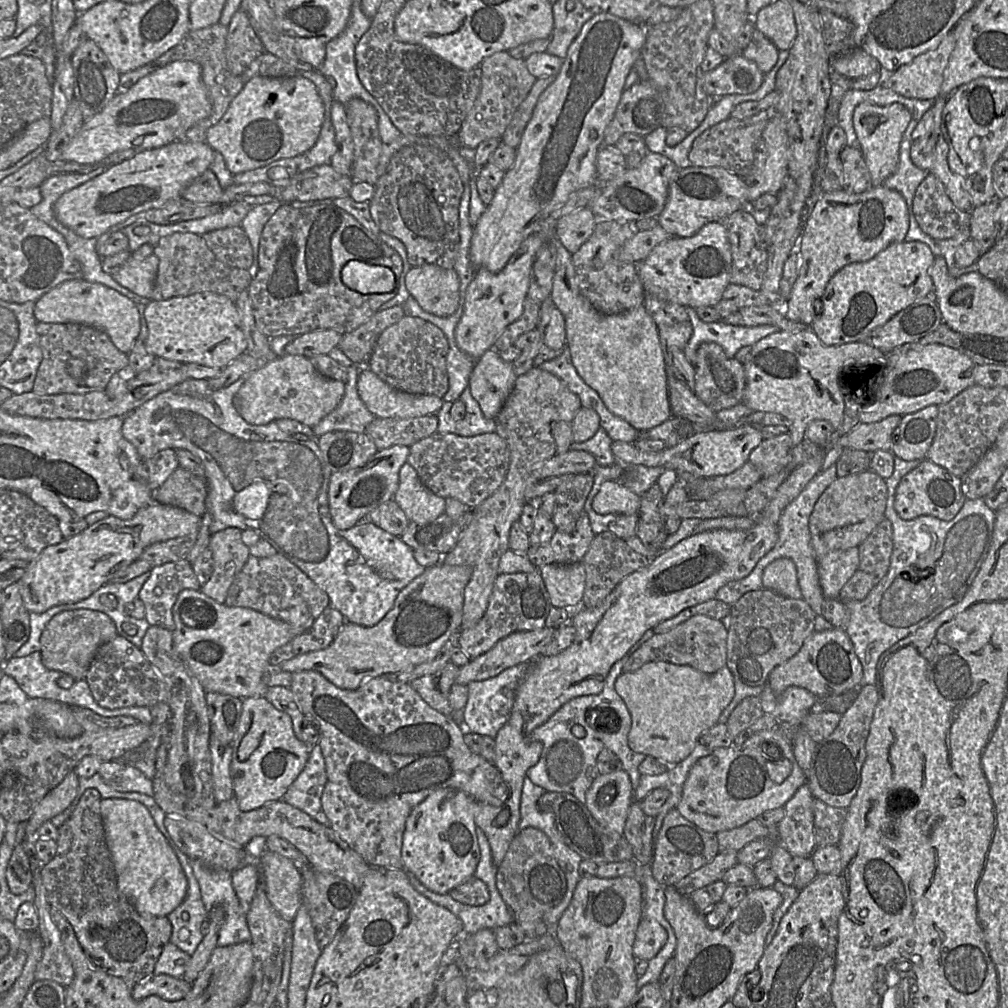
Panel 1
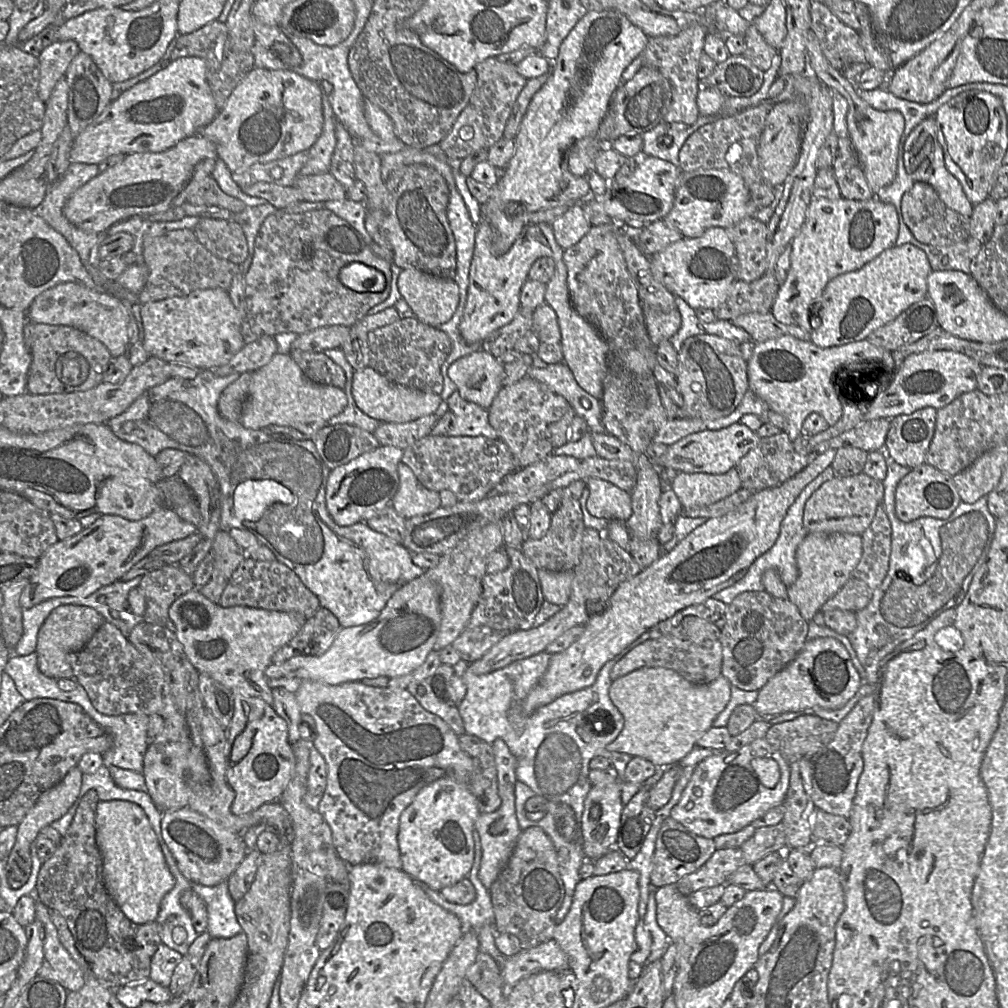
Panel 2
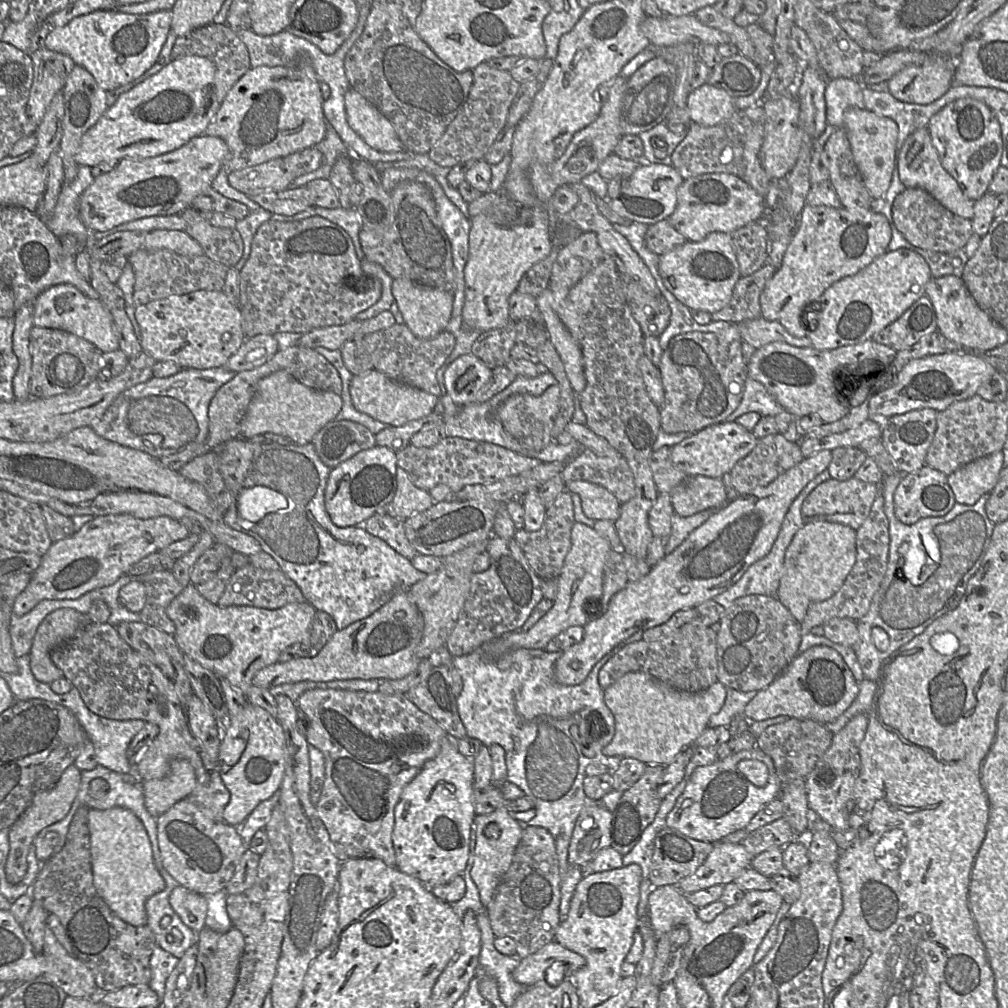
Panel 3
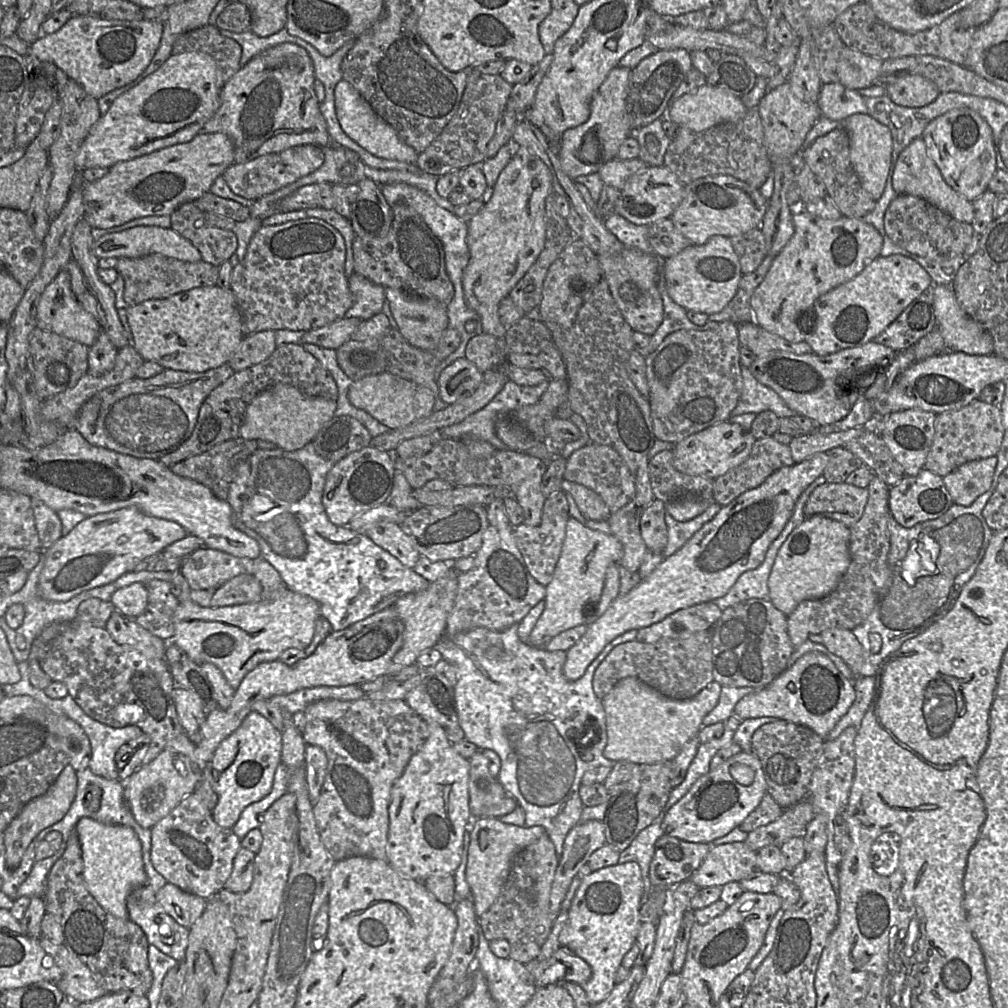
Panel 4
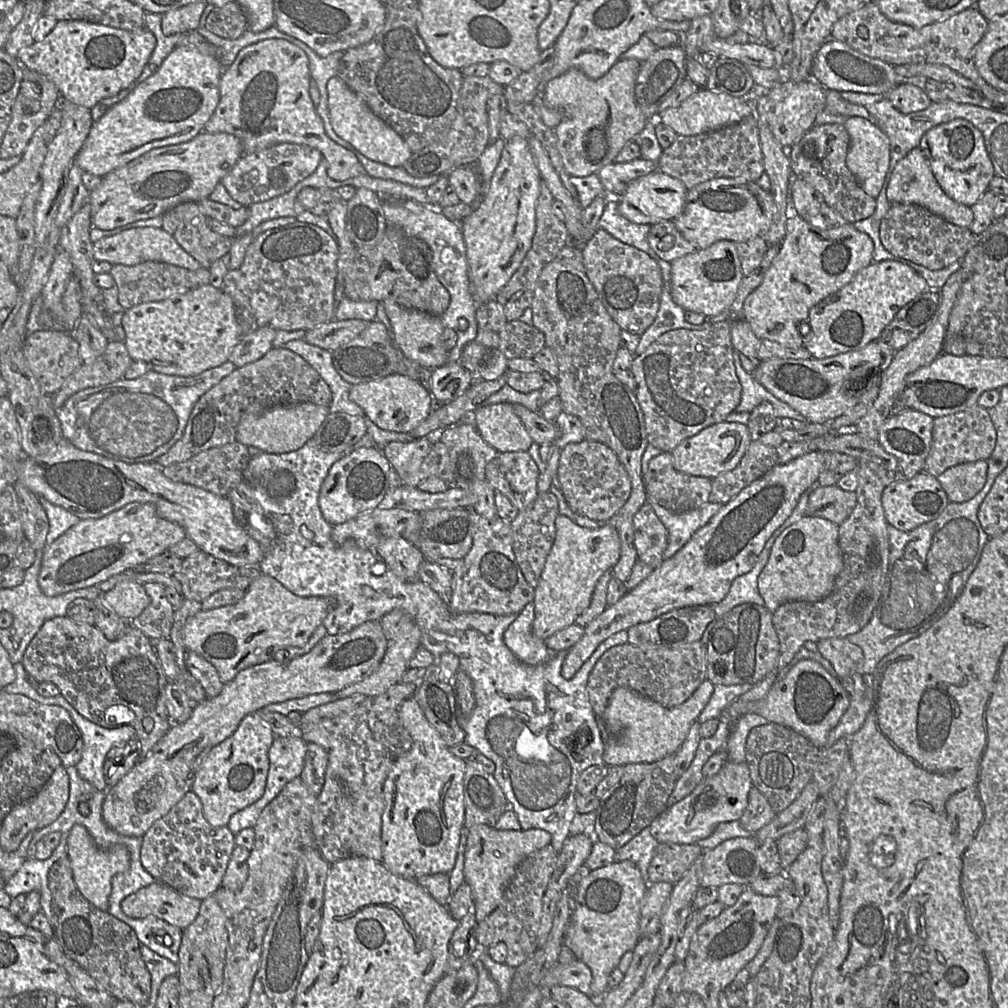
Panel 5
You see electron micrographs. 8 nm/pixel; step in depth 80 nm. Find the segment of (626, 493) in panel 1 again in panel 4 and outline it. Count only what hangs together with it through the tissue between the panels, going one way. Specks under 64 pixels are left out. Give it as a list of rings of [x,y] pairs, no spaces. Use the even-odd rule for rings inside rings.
[[[563,480],[561,491],[572,496],[579,511],[587,520],[608,520],[612,514],[595,491],[581,484]]]

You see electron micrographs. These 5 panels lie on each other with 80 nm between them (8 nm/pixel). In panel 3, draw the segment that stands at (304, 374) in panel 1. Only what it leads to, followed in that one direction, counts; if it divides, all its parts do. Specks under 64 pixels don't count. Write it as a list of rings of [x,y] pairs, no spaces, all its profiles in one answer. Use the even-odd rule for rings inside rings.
[[[285,370],[270,374],[258,382],[255,394],[241,421],[239,437],[250,439],[264,433],[289,438],[292,444],[310,443],[315,434],[333,421],[343,405],[341,395],[313,390],[293,378]]]

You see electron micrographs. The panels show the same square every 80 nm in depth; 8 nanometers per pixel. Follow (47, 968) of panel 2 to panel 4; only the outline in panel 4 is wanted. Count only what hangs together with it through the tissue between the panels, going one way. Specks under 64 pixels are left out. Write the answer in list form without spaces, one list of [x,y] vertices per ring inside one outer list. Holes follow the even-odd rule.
[[[44,936],[39,941],[46,954],[51,956],[61,970],[61,977],[55,983],[65,996],[76,1003],[85,1003],[108,993],[98,984],[90,969],[65,945]]]

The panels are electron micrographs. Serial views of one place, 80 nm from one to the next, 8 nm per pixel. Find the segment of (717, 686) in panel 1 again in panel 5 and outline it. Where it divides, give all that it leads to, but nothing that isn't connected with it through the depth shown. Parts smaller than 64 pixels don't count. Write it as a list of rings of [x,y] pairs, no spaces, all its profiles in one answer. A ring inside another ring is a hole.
[[[704,680],[682,704],[673,708],[661,704],[626,687],[617,687],[608,701],[604,713],[602,739],[605,741],[605,766],[634,763],[652,763],[675,754],[685,740],[689,729],[705,708],[714,691],[714,684]]]

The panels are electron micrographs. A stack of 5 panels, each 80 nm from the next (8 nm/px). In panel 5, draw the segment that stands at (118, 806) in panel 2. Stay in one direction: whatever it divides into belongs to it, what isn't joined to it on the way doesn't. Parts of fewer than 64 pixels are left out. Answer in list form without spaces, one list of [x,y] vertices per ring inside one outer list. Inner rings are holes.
[[[80,824],[72,827],[67,841],[67,855],[73,872],[73,879],[81,894],[102,911],[108,911],[112,892],[112,878],[129,868],[130,853],[125,846],[101,848],[96,845],[88,830]]]

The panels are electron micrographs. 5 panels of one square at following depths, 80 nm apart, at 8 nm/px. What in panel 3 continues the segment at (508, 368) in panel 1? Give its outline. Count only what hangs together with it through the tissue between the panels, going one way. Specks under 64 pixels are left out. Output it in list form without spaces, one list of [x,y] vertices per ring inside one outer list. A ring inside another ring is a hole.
[[[471,353],[458,357],[444,373],[446,395],[457,404],[476,402],[478,393],[490,382],[492,371]]]

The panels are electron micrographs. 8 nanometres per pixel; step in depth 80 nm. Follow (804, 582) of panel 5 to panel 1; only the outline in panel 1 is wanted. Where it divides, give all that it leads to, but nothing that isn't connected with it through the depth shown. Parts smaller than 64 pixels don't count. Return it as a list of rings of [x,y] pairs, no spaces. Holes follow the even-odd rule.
[[[859,548],[831,551],[817,559],[817,566],[825,599],[838,599],[841,589],[859,566]]]

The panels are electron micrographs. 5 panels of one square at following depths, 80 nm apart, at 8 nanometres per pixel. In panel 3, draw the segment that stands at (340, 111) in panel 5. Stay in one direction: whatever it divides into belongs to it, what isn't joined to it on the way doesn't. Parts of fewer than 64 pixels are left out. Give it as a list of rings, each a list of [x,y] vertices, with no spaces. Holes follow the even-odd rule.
[[[350,88],[344,99],[349,126],[369,146],[383,152],[406,150],[389,120],[361,93]]]

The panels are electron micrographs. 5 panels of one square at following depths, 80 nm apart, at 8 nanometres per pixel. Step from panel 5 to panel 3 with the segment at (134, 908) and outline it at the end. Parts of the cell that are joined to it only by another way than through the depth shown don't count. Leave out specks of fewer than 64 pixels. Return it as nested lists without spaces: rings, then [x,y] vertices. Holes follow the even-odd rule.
[[[179,885],[171,891],[169,903],[182,922],[194,932],[206,927],[207,902],[203,895]]]

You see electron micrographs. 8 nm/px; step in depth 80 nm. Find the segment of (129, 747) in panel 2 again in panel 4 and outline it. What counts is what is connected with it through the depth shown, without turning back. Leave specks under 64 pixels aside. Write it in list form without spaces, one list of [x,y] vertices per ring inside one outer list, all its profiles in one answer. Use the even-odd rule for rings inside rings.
[[[68,694],[62,698],[47,697],[47,699],[51,702],[43,705],[75,721],[89,738],[91,757],[88,769],[97,776],[119,780],[117,751],[122,745],[141,735],[141,729],[135,725],[114,728],[102,724],[89,717]]]

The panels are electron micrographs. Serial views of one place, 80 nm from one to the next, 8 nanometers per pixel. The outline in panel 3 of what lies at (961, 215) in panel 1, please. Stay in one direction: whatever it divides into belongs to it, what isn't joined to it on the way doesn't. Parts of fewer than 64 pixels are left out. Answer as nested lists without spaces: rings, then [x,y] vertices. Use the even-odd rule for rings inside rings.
[[[906,188],[898,194],[891,207],[892,223],[913,246],[928,251],[948,253],[965,247],[974,234],[972,221],[957,216],[920,188]]]

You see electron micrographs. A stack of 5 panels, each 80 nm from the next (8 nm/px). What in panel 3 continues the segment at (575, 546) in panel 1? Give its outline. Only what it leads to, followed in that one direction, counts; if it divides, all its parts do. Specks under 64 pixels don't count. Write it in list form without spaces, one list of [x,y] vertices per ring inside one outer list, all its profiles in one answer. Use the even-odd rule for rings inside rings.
[[[561,492],[547,507],[541,528],[534,532],[525,529],[516,530],[514,539],[521,548],[529,566],[540,579],[557,579],[571,548],[571,530],[575,523],[571,493]]]

